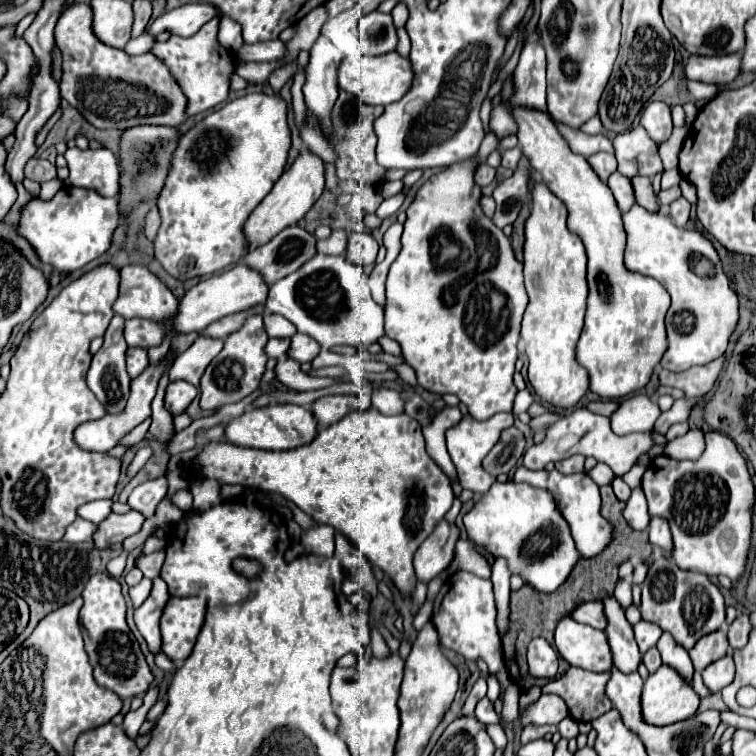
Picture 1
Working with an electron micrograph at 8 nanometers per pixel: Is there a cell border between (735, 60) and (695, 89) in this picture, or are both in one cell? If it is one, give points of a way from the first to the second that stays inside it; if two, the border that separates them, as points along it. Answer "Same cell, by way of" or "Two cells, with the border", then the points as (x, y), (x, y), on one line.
Two cells, with the border (690, 80), (703, 81), (704, 83), (714, 84), (717, 85), (719, 88)

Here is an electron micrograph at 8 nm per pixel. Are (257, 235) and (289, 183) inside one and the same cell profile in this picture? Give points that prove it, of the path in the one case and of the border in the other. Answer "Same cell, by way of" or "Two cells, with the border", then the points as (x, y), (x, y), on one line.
Same cell, by way of (261, 235)

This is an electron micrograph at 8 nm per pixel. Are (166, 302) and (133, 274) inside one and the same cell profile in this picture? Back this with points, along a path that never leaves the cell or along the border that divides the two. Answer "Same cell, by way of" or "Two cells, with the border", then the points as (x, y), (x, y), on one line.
Same cell, by way of (169, 299)

